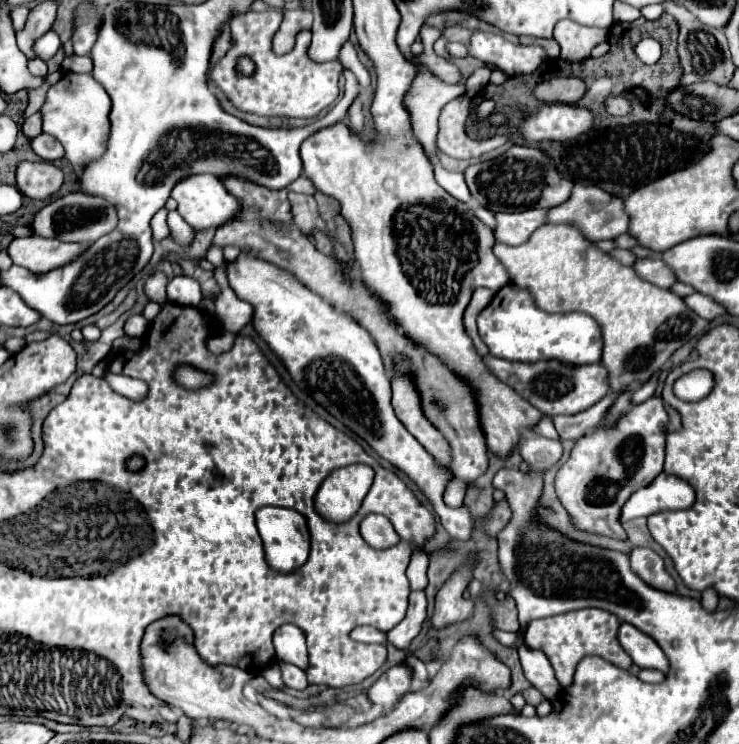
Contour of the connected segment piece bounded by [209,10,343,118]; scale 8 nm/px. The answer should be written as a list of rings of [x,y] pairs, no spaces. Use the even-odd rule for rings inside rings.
[[[265,10],[261,12],[249,12],[245,18],[239,18],[239,24],[231,28],[231,40],[233,46],[229,52],[211,68],[209,80],[223,90],[223,94],[231,100],[231,104],[249,114],[266,117],[287,118],[315,118],[323,108],[331,106],[339,96],[339,74],[343,66],[339,62],[325,62],[317,64],[309,58],[307,48],[311,42],[311,32],[301,30],[295,40],[295,48],[289,54],[277,56],[271,50],[273,34],[277,32],[283,14],[281,10]],[[239,56],[251,56],[257,64],[255,76],[243,78],[235,72],[235,62]]]

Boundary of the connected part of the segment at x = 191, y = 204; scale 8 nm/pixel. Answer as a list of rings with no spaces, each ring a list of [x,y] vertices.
[[[197,174],[193,178],[185,178],[185,182],[179,182],[175,188],[173,188],[173,194],[171,194],[175,200],[177,200],[177,212],[183,216],[183,220],[193,226],[195,230],[207,230],[207,228],[219,228],[219,226],[225,226],[233,220],[237,220],[243,210],[245,210],[245,204],[227,192],[227,188],[223,186],[221,180],[217,178],[209,178],[207,174]]]

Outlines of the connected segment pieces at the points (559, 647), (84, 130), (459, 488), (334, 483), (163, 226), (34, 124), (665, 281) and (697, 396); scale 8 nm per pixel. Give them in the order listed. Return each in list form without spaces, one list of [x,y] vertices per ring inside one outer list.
[[[583,608],[577,612],[565,612],[565,614],[533,620],[524,632],[524,643],[529,648],[535,648],[535,650],[541,650],[547,654],[551,666],[555,668],[555,676],[557,676],[559,684],[565,688],[571,684],[577,664],[585,656],[599,656],[625,670],[631,666],[629,654],[625,654],[617,642],[619,624],[621,624],[621,620],[615,614],[609,614],[601,608]]]
[[[65,72],[63,78],[49,88],[41,112],[43,112],[43,132],[55,136],[63,144],[65,158],[73,164],[75,172],[81,174],[85,166],[89,166],[91,162],[105,154],[111,132],[109,124],[111,98],[91,74]]]
[[[455,477],[447,486],[447,490],[443,497],[444,502],[452,508],[459,507],[463,503],[466,490],[466,483]]]
[[[351,464],[345,468],[333,470],[315,494],[315,510],[335,524],[347,522],[357,514],[373,482],[373,470],[369,466]]]
[[[161,208],[153,220],[151,220],[151,230],[153,230],[153,242],[161,242],[169,236],[169,228],[167,228],[167,210]]]
[[[37,112],[37,114],[33,114],[33,116],[29,116],[29,118],[25,120],[23,132],[25,132],[25,136],[29,136],[29,138],[33,138],[33,136],[37,136],[37,134],[41,132],[41,112]]]
[[[651,256],[651,258],[637,258],[637,262],[633,264],[633,270],[643,276],[643,280],[657,284],[661,288],[669,288],[671,284],[675,284],[675,276],[673,272],[663,264],[663,260],[659,256]]]
[[[693,370],[683,374],[675,382],[675,396],[685,402],[697,402],[697,400],[703,400],[707,394],[711,394],[711,390],[715,388],[713,384],[715,384],[713,372]]]

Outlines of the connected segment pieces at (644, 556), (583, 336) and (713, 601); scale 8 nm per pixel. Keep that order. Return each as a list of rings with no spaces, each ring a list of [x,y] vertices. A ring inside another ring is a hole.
[[[635,548],[635,550],[631,550],[631,568],[649,586],[653,584],[655,588],[675,592],[675,580],[665,570],[663,558],[659,554],[655,554],[651,548]]]
[[[513,284],[503,286],[491,304],[477,318],[479,336],[497,358],[515,362],[541,362],[559,360],[573,366],[595,364],[601,360],[601,334],[595,320],[583,312],[547,314],[533,304],[529,292]]]
[[[709,586],[701,592],[701,600],[703,600],[703,606],[709,606],[709,610],[715,610],[717,602],[719,602],[719,594],[713,586]]]

